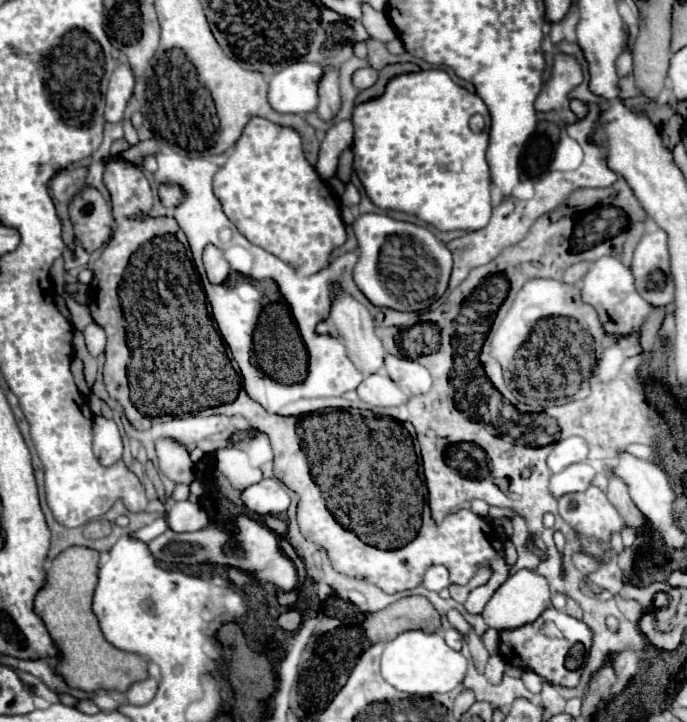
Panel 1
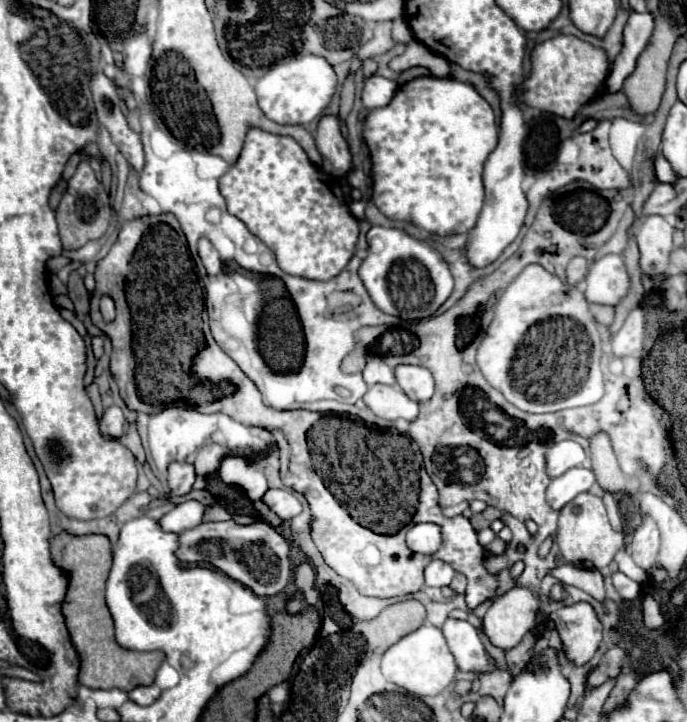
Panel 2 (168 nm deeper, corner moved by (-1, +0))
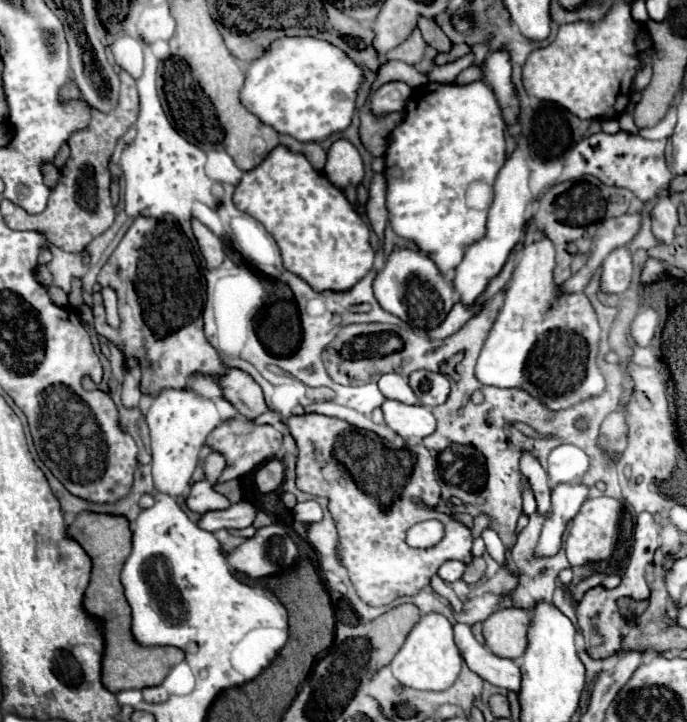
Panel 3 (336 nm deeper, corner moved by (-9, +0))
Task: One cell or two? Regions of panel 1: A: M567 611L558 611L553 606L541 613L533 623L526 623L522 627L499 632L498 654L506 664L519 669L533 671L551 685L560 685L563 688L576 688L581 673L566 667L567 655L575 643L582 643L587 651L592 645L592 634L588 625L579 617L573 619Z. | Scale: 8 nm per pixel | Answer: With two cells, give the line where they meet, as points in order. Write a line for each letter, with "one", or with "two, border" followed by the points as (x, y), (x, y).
A: one

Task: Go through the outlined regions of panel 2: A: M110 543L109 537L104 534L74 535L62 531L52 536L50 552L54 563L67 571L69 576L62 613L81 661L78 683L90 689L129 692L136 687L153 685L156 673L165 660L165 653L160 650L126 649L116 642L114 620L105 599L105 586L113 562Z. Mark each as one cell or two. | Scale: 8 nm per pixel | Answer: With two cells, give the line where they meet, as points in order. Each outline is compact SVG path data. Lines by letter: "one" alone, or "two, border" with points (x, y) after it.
A: one

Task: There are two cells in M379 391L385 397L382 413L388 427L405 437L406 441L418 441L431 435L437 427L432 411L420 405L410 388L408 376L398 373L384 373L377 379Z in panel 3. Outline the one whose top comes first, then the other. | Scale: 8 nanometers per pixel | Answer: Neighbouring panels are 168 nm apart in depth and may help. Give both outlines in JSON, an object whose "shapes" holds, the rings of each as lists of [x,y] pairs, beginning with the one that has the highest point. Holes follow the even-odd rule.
{"shapes":[[[[384,373],[377,379],[379,391],[385,398],[413,405],[419,403],[414,391],[410,388],[408,376],[398,373]]],[[[385,398],[382,402],[382,413],[388,427],[405,437],[406,441],[418,441],[431,435],[437,427],[437,421],[432,411],[420,403],[408,405]]]]}

